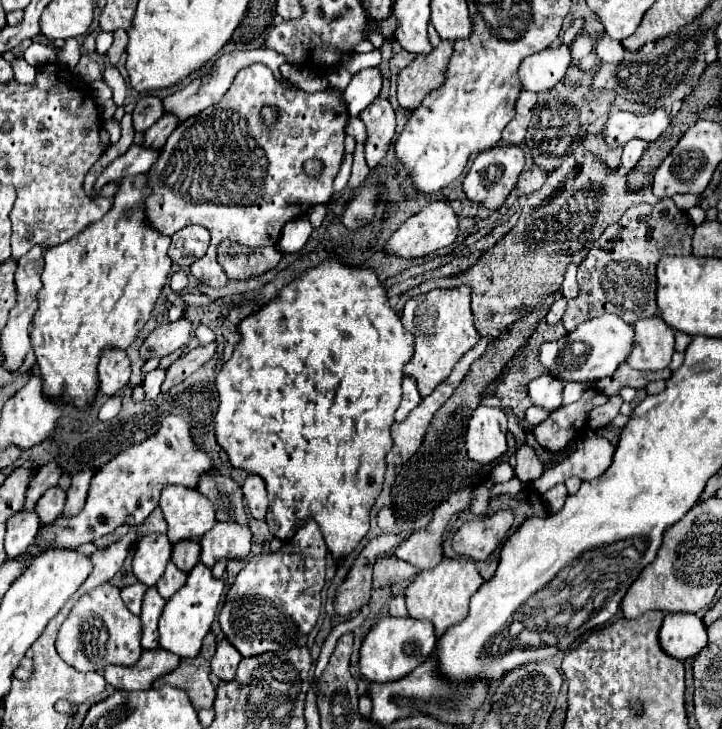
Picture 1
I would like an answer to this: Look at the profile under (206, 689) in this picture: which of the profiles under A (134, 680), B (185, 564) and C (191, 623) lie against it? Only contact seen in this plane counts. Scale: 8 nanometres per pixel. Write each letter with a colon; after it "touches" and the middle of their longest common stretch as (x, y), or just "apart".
A: touches (171, 670)
B: apart
C: touches (199, 652)

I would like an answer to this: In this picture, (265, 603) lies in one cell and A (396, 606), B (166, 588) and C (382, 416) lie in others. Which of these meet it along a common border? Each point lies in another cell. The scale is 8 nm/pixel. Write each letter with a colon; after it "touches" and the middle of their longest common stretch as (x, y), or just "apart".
A: apart
B: apart
C: touches (318, 528)

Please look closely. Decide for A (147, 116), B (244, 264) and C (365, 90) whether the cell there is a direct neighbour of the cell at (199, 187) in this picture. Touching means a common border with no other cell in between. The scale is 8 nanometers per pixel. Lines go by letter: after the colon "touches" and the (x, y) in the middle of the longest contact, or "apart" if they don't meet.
A: apart
B: touches (240, 244)
C: touches (347, 107)

